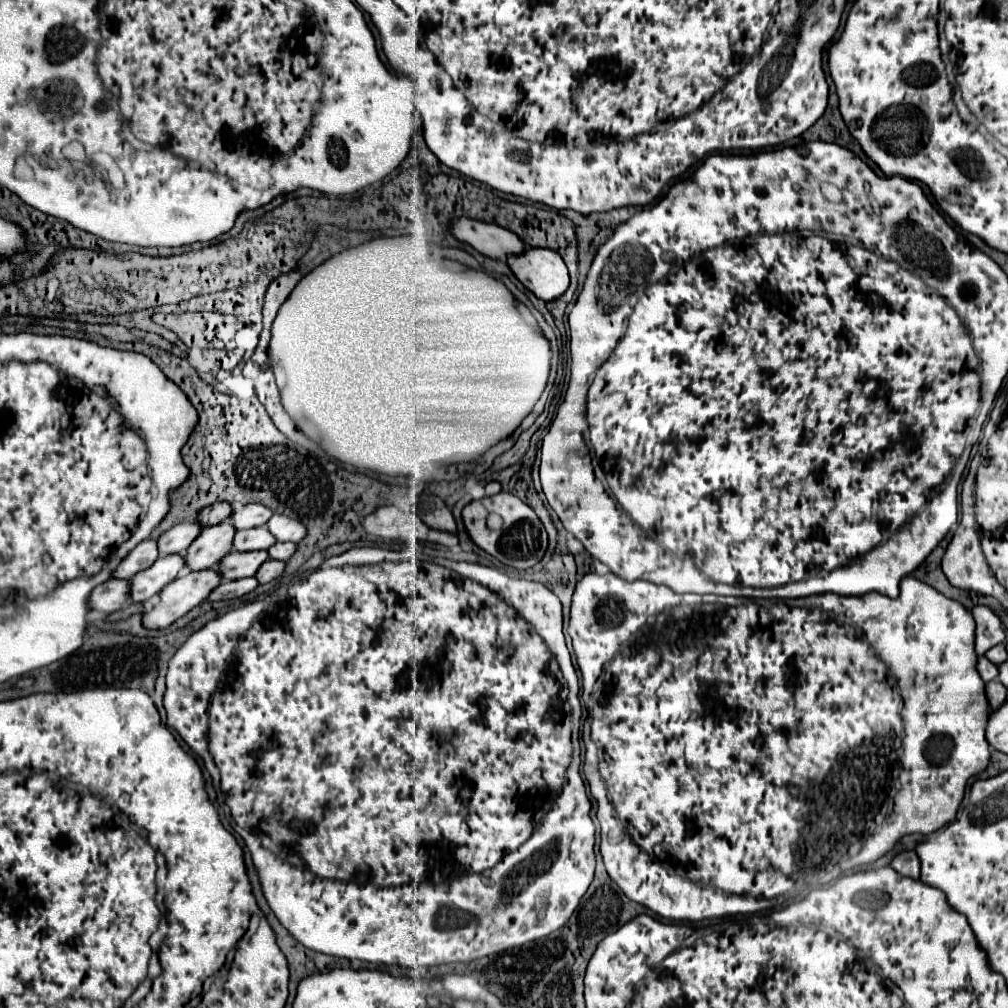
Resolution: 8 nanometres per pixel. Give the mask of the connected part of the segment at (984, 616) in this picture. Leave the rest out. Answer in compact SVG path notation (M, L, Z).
M977 605L971 609L971 615L977 623L977 629L975 629L975 651L977 651L977 655L985 655L987 649L1005 641L1005 629L1001 627L999 617L989 607Z

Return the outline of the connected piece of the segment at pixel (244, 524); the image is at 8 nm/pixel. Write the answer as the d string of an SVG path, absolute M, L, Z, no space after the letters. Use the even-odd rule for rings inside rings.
M251 503L251 505L243 505L241 509L235 509L231 513L231 523L235 529L251 529L251 527L265 525L271 515L273 513L267 507Z

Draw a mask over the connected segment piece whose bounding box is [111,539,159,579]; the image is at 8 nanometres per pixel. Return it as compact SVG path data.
M145 539L123 559L123 563L119 563L119 567L113 571L111 577L113 579L131 579L135 573L151 567L157 557L159 557L157 543L153 539Z

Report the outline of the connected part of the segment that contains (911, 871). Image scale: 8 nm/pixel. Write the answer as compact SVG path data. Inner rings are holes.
M901 851L899 855L893 857L891 867L903 877L919 879L919 859L917 859L915 851Z

